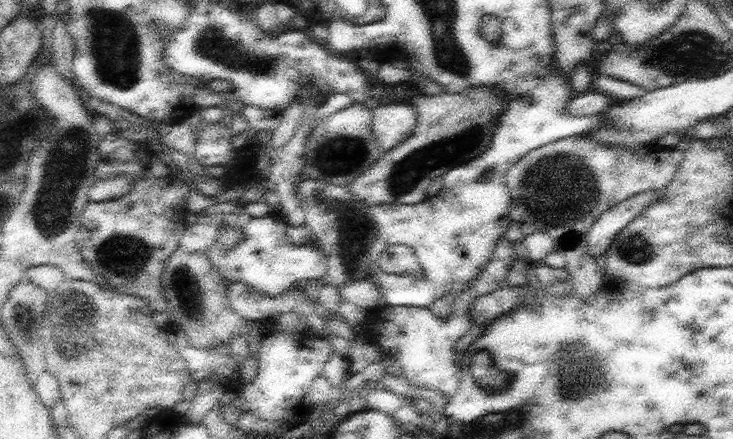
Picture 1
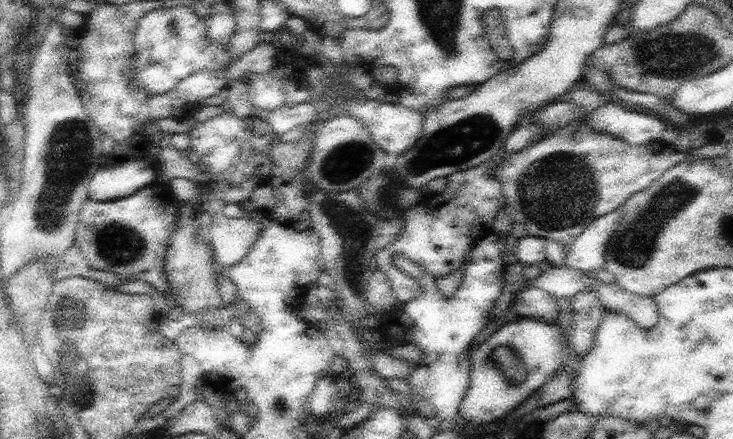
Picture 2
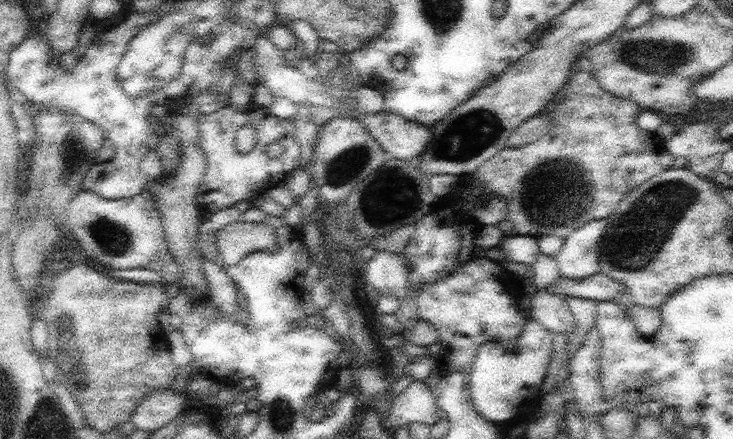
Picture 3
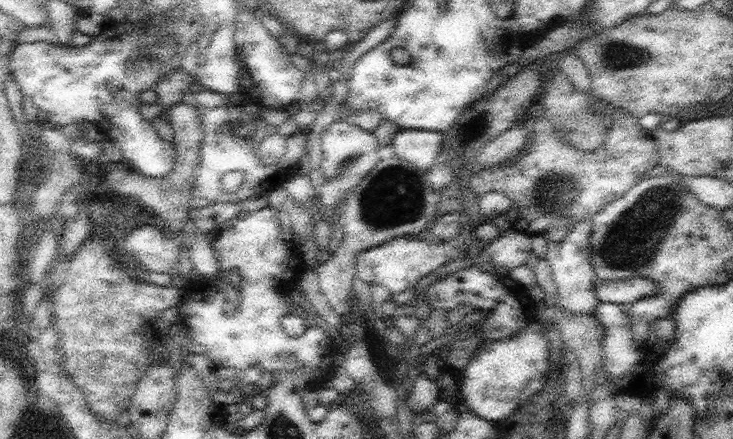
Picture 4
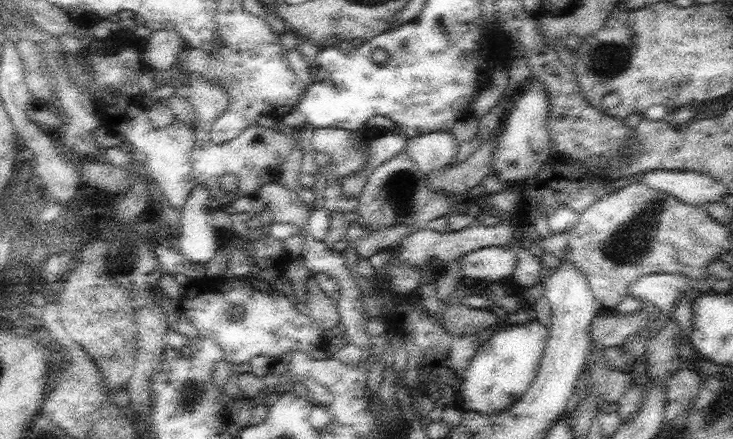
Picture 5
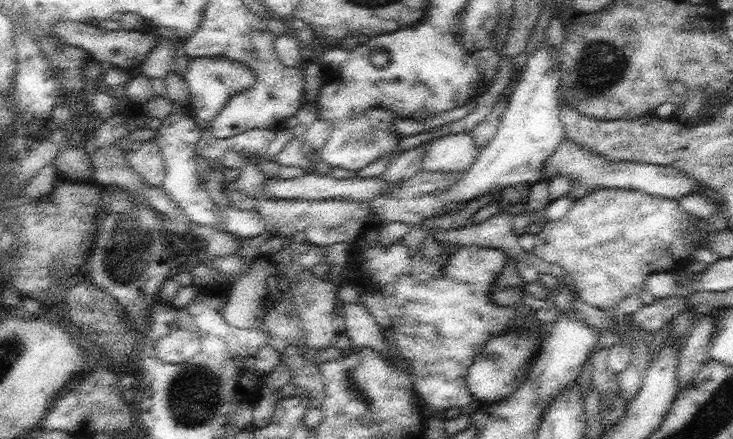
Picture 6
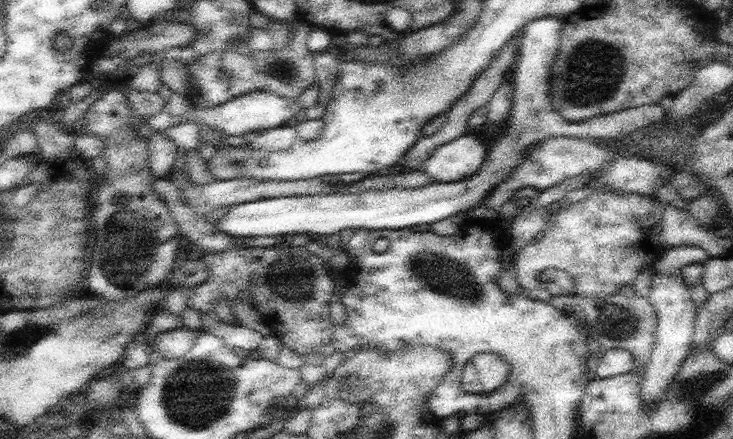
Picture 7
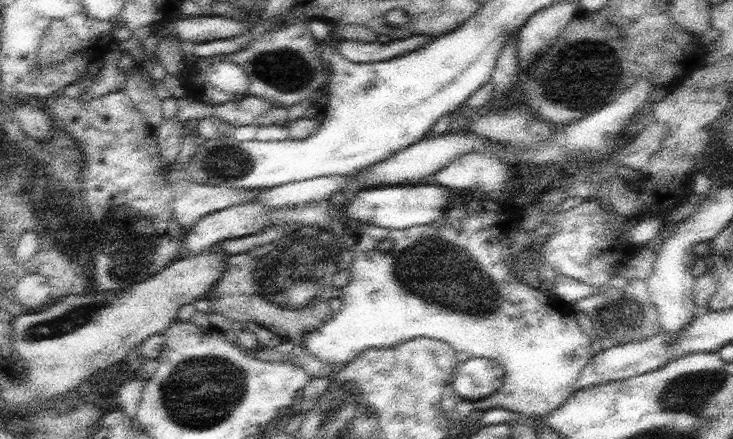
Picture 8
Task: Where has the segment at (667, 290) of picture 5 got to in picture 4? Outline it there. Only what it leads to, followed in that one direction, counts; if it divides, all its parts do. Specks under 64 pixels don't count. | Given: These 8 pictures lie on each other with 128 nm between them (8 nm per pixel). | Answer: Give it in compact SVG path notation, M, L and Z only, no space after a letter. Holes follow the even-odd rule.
M630 278L624 281L597 283L596 295L604 302L614 304L634 304L640 298L646 298L658 290L657 282L648 278Z

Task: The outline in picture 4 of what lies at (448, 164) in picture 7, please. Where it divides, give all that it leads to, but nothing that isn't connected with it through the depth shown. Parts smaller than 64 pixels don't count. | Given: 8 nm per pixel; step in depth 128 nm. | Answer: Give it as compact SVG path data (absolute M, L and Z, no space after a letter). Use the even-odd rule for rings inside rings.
M398 130L391 146L396 155L412 162L418 168L425 169L441 160L439 157L442 148L444 148L444 133L442 131L430 130Z

